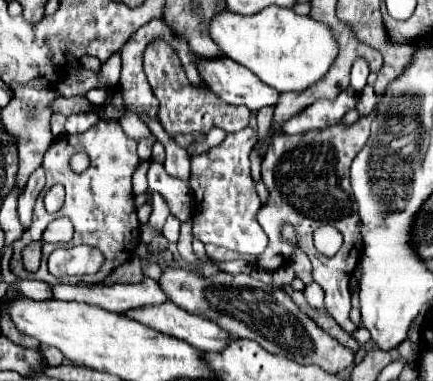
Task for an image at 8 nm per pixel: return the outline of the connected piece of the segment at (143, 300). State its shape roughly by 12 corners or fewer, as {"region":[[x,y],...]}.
{"region":[[158,280],[138,284],[52,284],[58,300],[108,312],[162,304]]}

